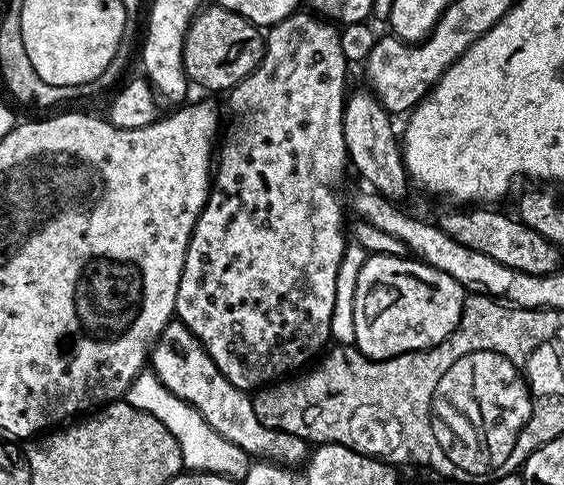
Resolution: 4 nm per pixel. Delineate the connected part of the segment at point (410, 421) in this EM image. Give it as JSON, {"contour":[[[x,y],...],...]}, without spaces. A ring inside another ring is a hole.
{"contour":[[[484,293],[466,296],[455,331],[437,345],[415,353],[376,361],[364,357],[354,344],[334,344],[312,368],[305,371],[310,373],[302,372],[297,375],[302,377],[281,379],[258,388],[252,394],[255,417],[263,427],[289,432],[314,446],[343,444],[369,457],[388,459],[397,467],[401,467],[404,461],[413,460],[417,465],[439,469],[438,451],[426,421],[426,405],[434,394],[434,386],[442,370],[453,358],[461,357],[468,349],[476,349],[477,345],[493,345],[493,349],[515,347],[531,351],[532,355],[537,353],[537,341],[527,343],[527,337],[521,337],[521,333],[515,331],[493,333],[487,329],[487,333],[483,333],[485,341],[481,341],[483,337],[477,337],[477,325],[483,317],[483,311],[477,313],[477,309],[493,309],[497,300]]]}

